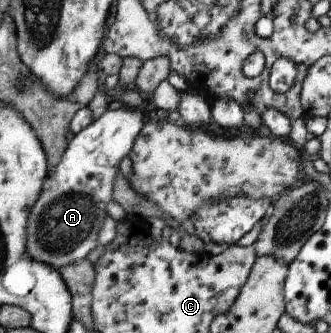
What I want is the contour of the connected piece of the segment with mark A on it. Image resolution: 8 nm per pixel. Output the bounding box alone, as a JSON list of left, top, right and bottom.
[27,108,146,272]

